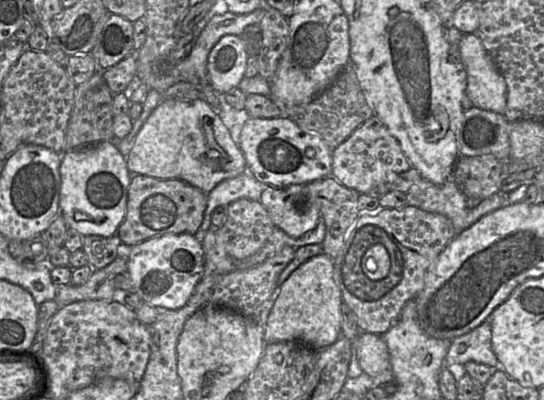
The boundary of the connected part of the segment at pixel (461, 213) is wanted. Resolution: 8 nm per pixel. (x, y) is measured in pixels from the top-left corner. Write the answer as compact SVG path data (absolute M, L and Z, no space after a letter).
M426 179L413 185L406 193L409 206L438 213L452 221L457 234L471 227L481 217L508 204L508 194L498 192L484 199L473 209L467 207L467 196L455 181L434 184Z

